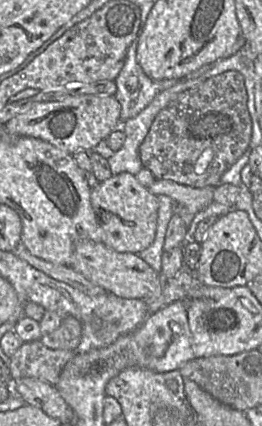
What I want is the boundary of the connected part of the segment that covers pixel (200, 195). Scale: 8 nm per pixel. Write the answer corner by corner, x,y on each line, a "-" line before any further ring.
155,179
148,188
154,195
165,195
179,205
183,205
193,214
198,213
213,202
214,190
217,186
194,188
170,180

